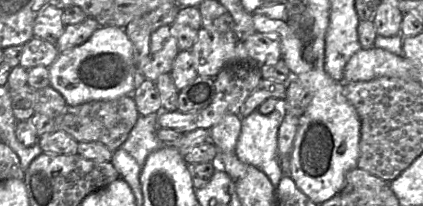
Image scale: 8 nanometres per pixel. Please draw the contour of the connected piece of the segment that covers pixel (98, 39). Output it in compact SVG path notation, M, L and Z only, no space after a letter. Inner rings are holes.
M100 26L86 42L60 53L48 69L50 86L63 96L68 106L132 95L145 78L138 70L128 35L116 26Z

